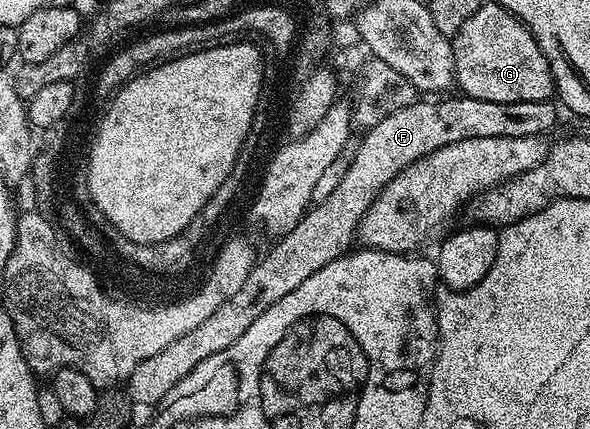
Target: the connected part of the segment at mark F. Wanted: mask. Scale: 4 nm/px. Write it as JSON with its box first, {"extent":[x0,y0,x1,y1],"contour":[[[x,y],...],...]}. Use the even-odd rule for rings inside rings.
{"extent":[128,95,558,406],"contour":[[[465,95],[447,96],[445,99],[419,99],[400,111],[392,111],[388,119],[380,119],[372,128],[365,130],[358,154],[353,154],[340,187],[306,210],[292,231],[283,233],[273,242],[266,254],[257,258],[254,270],[244,279],[240,291],[232,295],[200,327],[180,335],[176,343],[164,347],[160,355],[152,355],[132,371],[128,379],[128,396],[135,406],[154,405],[165,402],[168,391],[176,387],[196,366],[212,355],[232,347],[272,303],[280,303],[284,295],[296,291],[308,275],[316,275],[320,267],[328,267],[338,257],[351,252],[354,236],[362,225],[362,216],[374,205],[392,179],[400,175],[412,163],[422,160],[440,147],[460,143],[473,137],[542,137],[558,121],[555,102],[533,101],[532,103],[488,103],[484,99],[472,99]],[[446,100],[447,101],[442,101]],[[438,101],[438,102],[434,102]]]}

